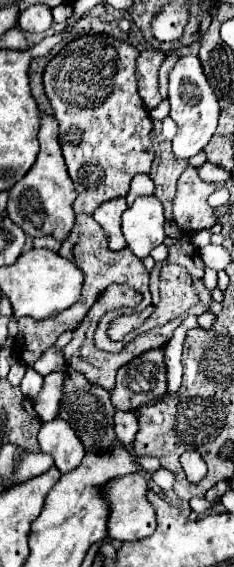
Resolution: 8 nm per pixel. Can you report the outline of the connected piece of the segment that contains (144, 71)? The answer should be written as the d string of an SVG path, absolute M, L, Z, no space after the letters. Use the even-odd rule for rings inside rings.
M143 50L137 58L137 80L139 80L139 96L145 106L153 110L163 98L157 92L157 70L165 58L161 50Z

